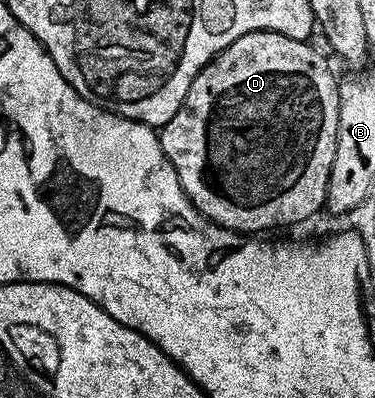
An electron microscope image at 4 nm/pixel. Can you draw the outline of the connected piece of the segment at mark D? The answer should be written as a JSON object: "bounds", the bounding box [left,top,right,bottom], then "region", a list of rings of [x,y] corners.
{"bounds":[158,31,339,233],"region":[[[254,31],[245,33],[245,37],[237,37],[233,45],[229,45],[220,55],[210,59],[193,77],[189,89],[185,93],[185,101],[173,113],[168,123],[158,128],[159,144],[169,157],[173,169],[177,169],[177,177],[181,181],[181,189],[189,197],[205,218],[221,225],[230,231],[240,233],[267,233],[270,227],[291,227],[294,223],[303,223],[311,219],[320,210],[324,210],[329,185],[329,169],[333,169],[333,153],[337,145],[337,109],[339,108],[339,83],[327,64],[327,59],[310,42],[302,39],[290,39],[276,31]]]}

